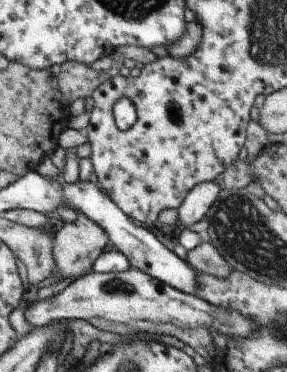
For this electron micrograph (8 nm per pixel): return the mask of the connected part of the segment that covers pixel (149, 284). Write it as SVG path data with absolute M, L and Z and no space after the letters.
M129 268L126 273L82 275L66 286L60 294L36 301L25 311L25 318L33 328L46 327L52 322L64 322L68 319L92 317L122 324L137 320L153 324L171 323L184 329L206 327L224 333L226 338L257 335L257 325L236 312L212 307L195 295L182 293L168 284L159 283L156 278L134 268Z

